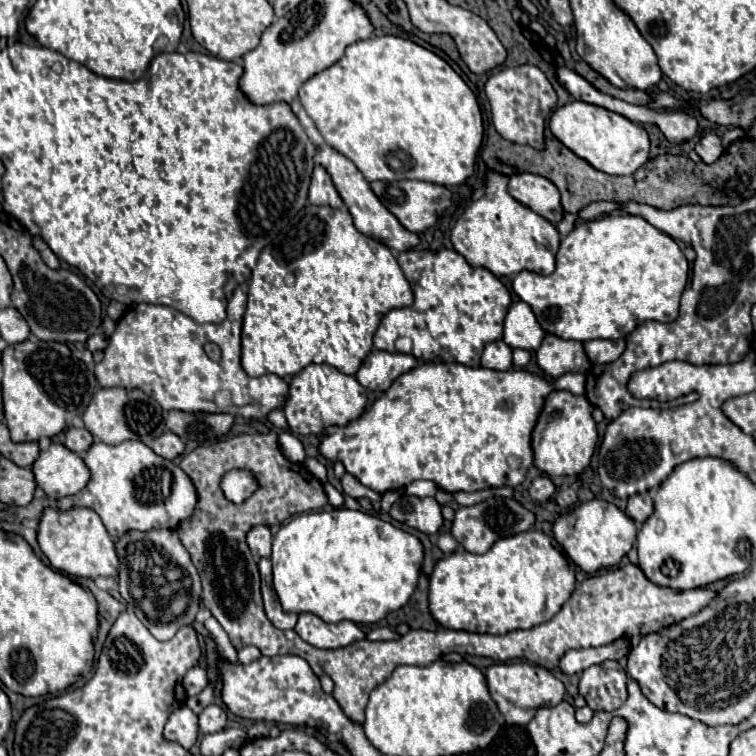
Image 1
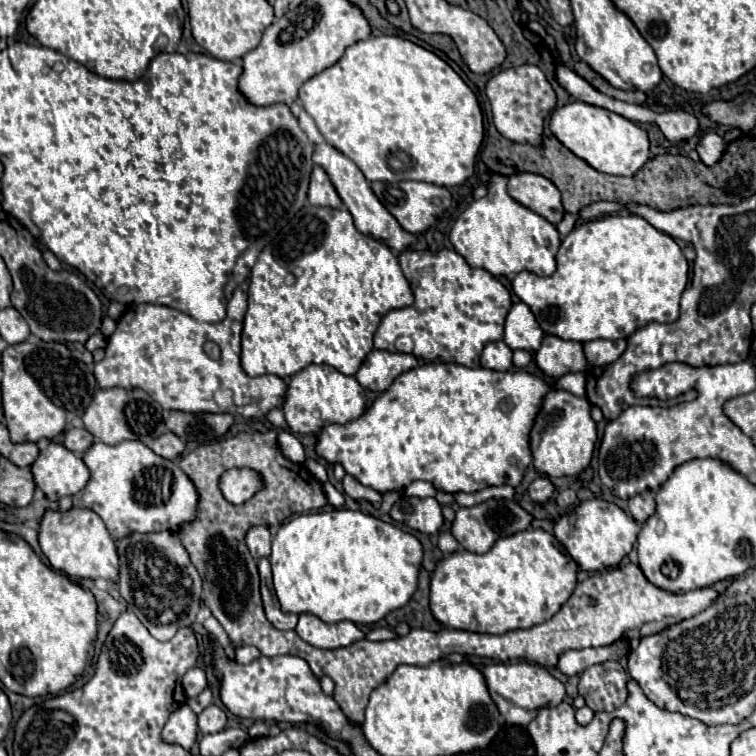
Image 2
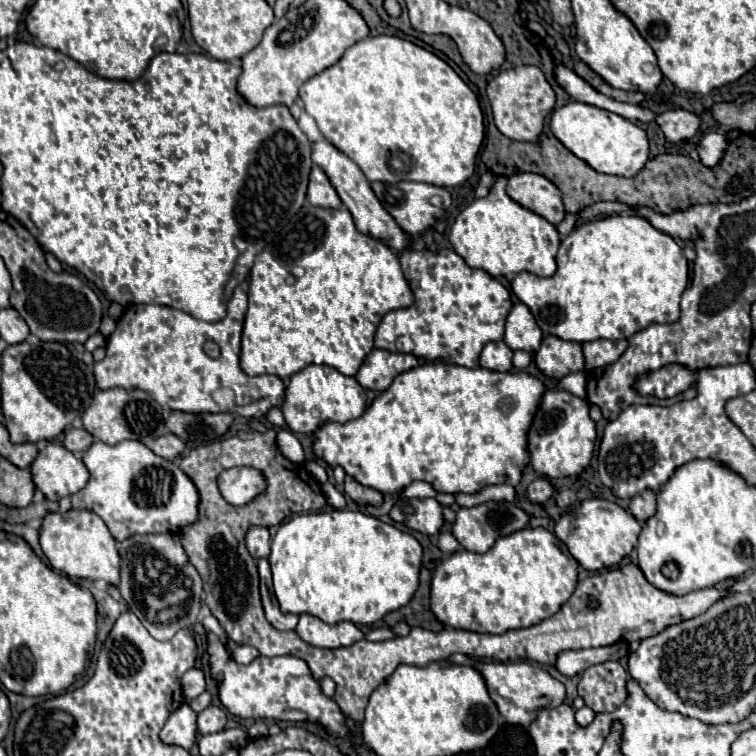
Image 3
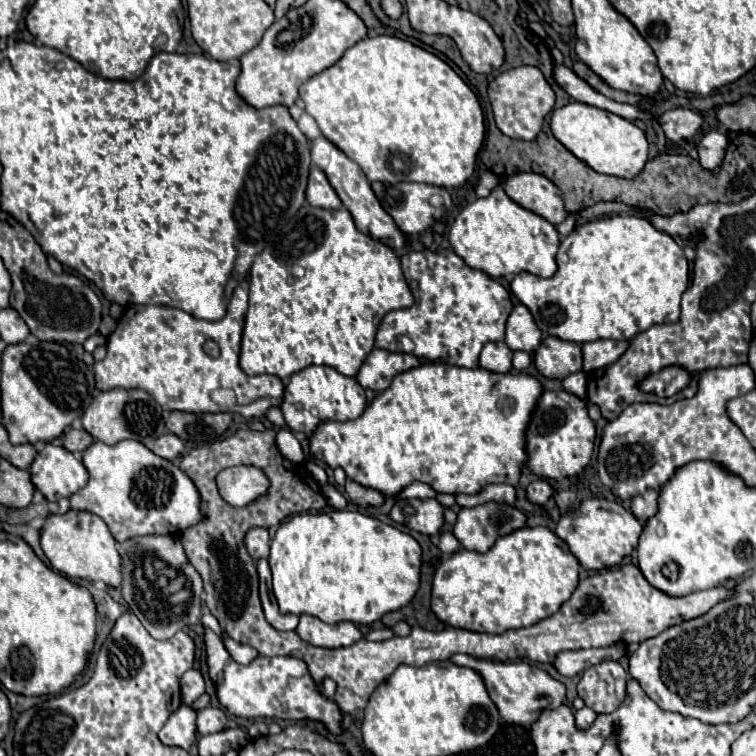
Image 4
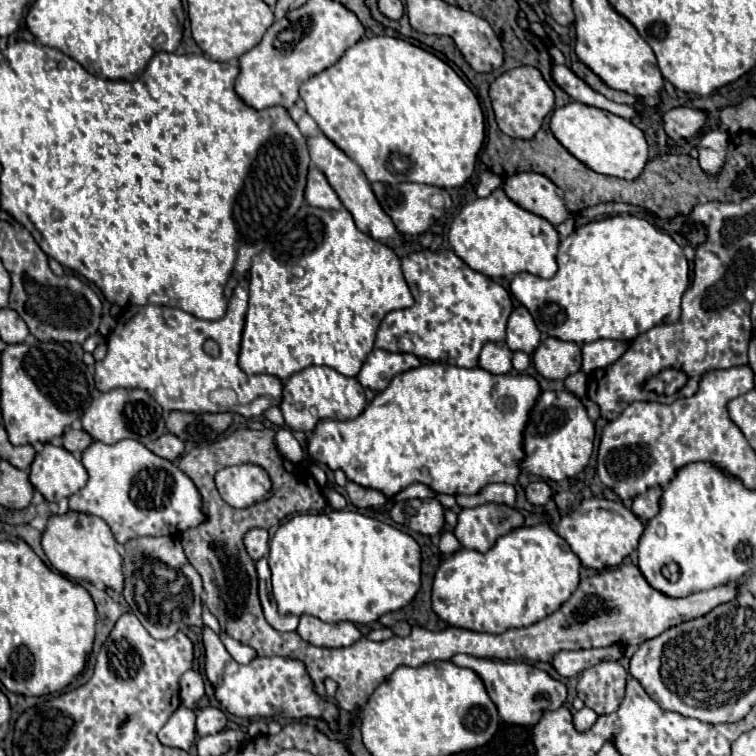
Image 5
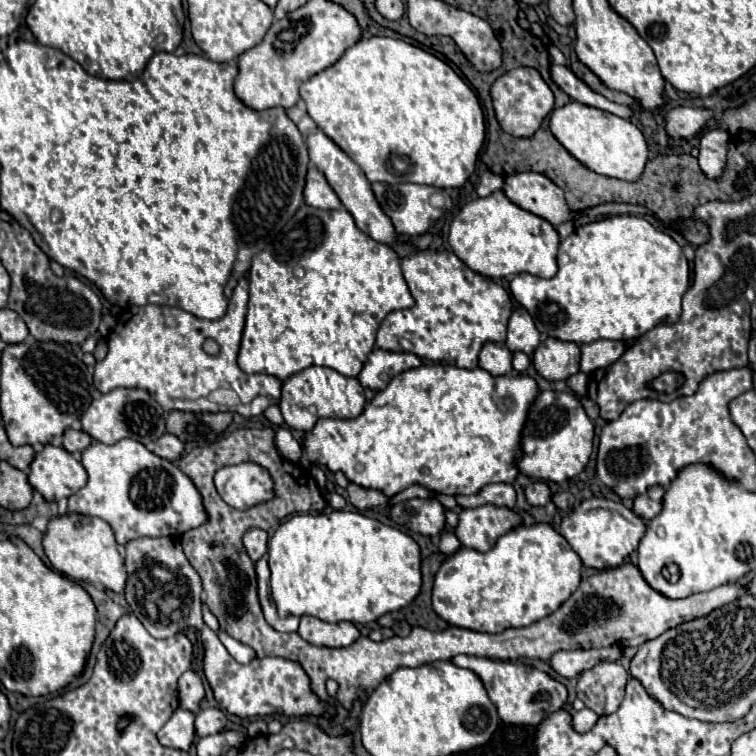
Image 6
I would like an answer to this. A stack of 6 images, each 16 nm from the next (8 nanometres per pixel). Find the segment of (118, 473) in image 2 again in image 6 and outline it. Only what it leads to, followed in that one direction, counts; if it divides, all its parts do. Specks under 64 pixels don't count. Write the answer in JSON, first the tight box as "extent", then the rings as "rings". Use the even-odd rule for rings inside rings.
{"extent":[68,440,206,544],"rings":[[[120,440],[112,446],[92,442],[82,452],[88,484],[68,498],[68,512],[98,516],[112,526],[118,544],[142,536],[180,538],[186,530],[206,522],[202,498],[192,480],[170,460],[152,454],[136,440]]]}

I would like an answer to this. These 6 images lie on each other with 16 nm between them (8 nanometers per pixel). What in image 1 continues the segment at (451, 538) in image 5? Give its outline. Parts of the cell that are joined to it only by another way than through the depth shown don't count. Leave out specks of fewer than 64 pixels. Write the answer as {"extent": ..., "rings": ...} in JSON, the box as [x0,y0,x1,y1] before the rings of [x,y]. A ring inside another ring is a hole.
{"extent":[438,534,458,554],"rings":[[[440,534],[440,538],[438,538],[438,548],[440,548],[444,554],[452,554],[452,552],[458,548],[458,542],[456,542],[450,534]]]}

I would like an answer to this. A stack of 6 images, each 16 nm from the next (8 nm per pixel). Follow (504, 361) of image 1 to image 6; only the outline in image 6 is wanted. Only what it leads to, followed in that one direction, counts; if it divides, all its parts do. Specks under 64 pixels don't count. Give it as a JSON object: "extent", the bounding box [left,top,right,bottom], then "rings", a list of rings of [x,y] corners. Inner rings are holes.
{"extent":[480,342,512,376],"rings":[[[488,342],[480,352],[480,368],[490,372],[492,376],[502,376],[512,372],[512,352],[506,344]]]}

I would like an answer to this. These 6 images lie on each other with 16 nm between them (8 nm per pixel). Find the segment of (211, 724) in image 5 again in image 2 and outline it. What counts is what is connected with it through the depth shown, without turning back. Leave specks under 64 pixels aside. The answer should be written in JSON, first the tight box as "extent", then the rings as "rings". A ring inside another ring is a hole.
{"extent":[198,704,226,734],"rings":[[[210,704],[198,714],[198,728],[202,734],[220,732],[224,730],[224,726],[226,726],[226,712],[214,704]]]}

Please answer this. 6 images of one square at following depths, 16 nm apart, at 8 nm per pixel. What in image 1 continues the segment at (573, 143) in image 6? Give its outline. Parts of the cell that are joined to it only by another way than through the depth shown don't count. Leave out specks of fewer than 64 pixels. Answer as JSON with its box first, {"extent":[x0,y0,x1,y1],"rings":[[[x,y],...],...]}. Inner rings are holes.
{"extent":[550,100,650,176],"rings":[[[580,100],[568,102],[562,108],[556,108],[550,118],[550,130],[576,156],[584,158],[596,170],[606,174],[630,176],[648,160],[648,154],[650,154],[650,138],[640,124],[616,112],[610,112],[602,106],[580,102]]]}

